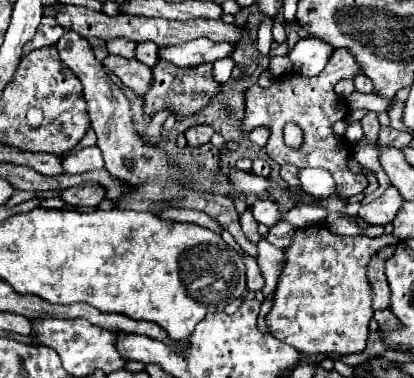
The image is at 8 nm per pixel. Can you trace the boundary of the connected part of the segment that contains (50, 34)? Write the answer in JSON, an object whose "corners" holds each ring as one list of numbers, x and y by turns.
{"corners":[[43,17,41,25,39,25,39,31,37,31,37,35,33,37,33,43,25,45,25,53,33,51,33,49,39,49,39,47,43,47,43,45,55,45,57,39,63,35,63,31,65,31,65,29,63,29,59,23,55,23,53,17]]}

